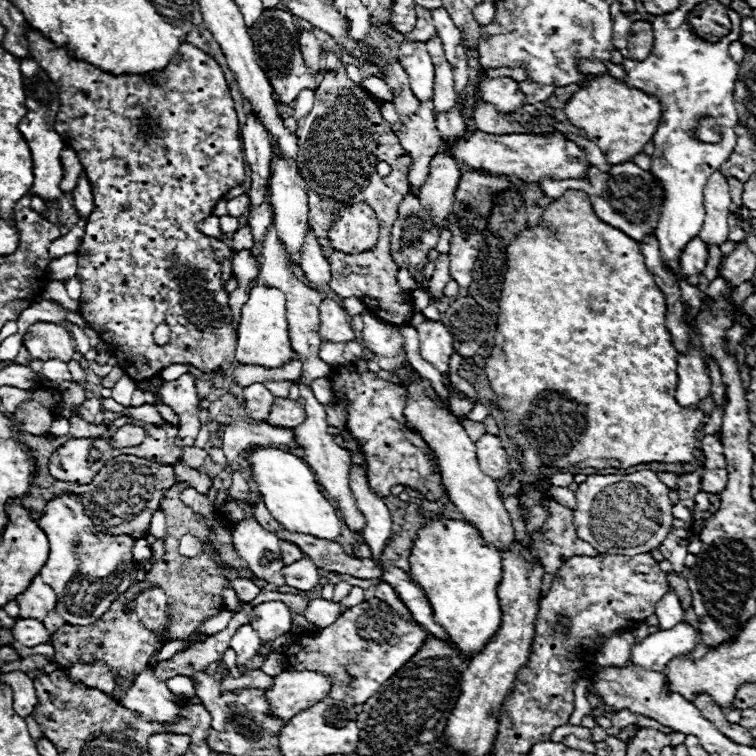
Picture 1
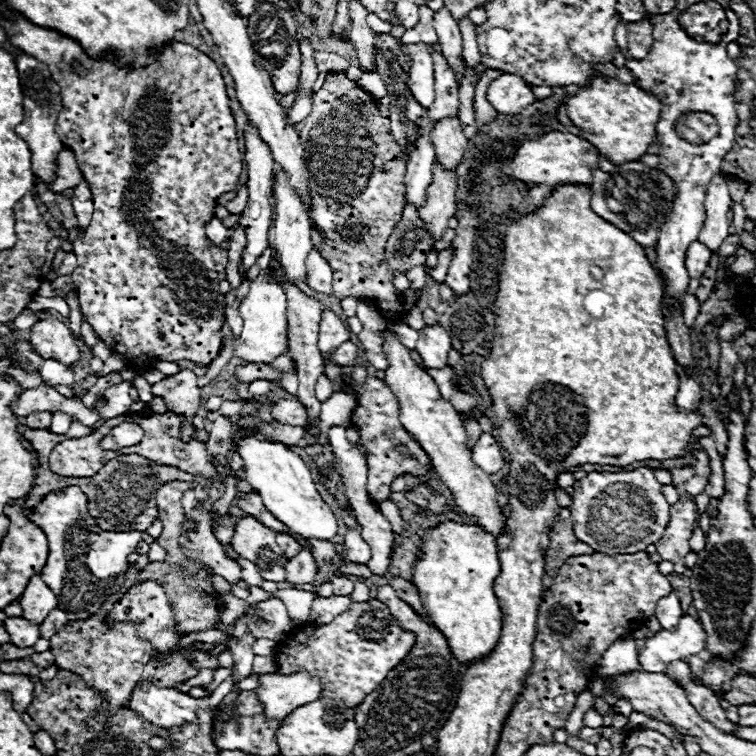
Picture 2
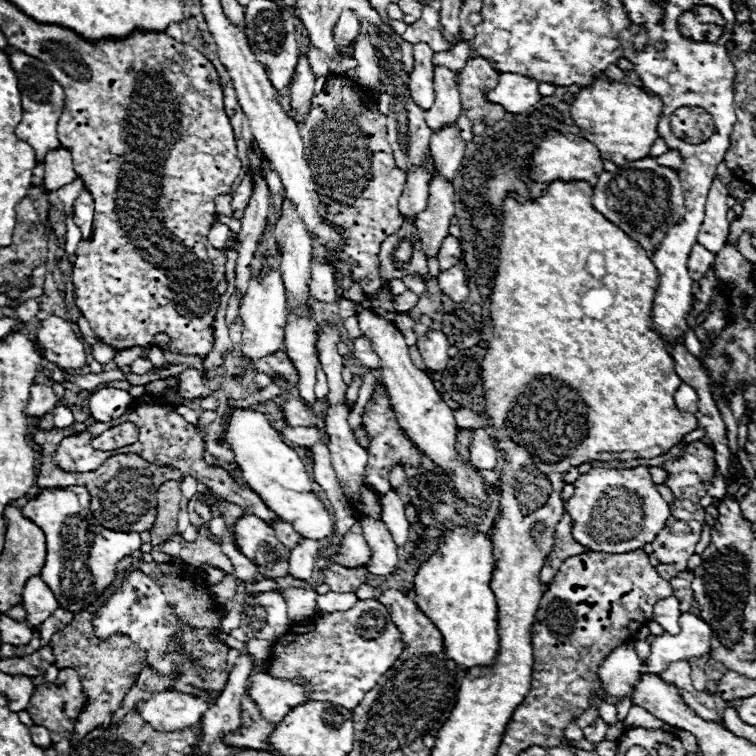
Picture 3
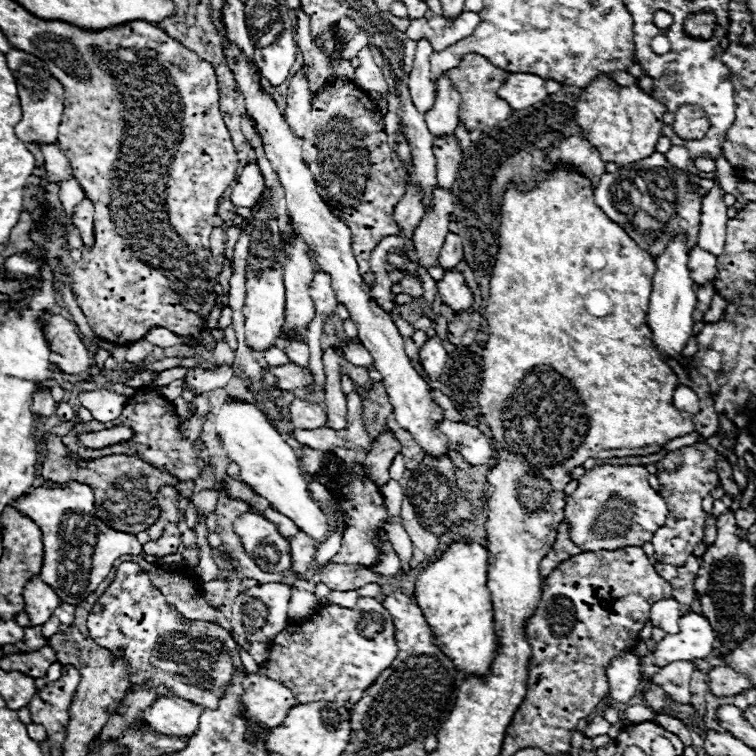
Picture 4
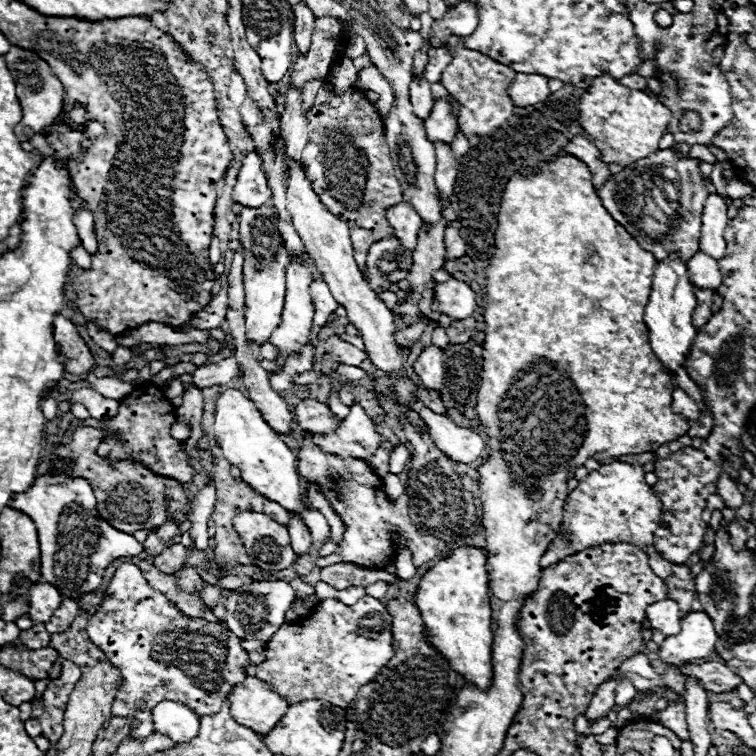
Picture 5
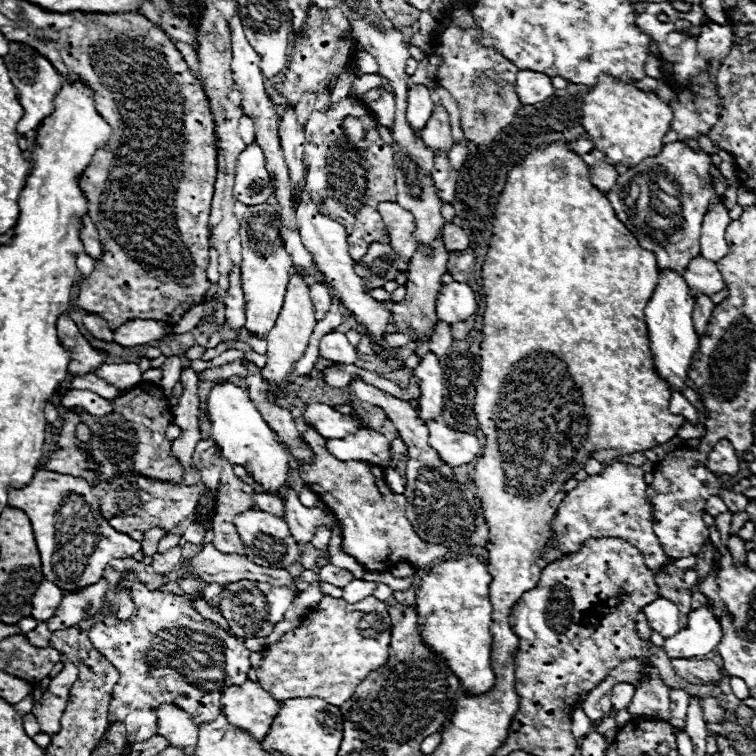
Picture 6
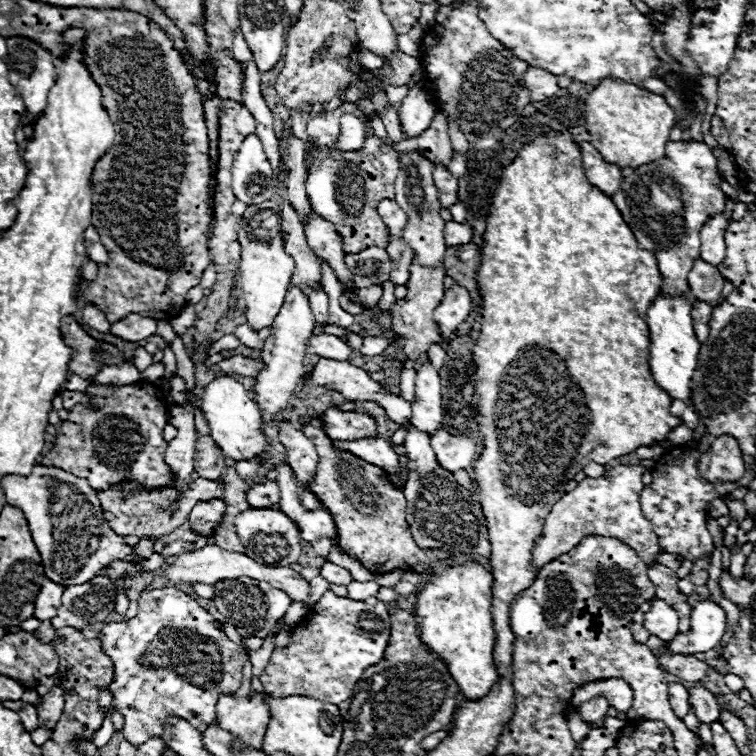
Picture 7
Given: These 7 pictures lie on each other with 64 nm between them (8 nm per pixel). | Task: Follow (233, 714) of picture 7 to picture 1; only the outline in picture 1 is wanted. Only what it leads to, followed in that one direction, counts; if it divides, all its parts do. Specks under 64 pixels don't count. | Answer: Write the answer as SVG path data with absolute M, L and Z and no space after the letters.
M282 672L278 676L272 678L272 686L264 690L270 706L272 706L272 716L278 716L278 718L292 718L294 714L298 714L300 710L320 702L322 698L326 698L328 690L330 690L330 680L322 674L316 674L316 672Z

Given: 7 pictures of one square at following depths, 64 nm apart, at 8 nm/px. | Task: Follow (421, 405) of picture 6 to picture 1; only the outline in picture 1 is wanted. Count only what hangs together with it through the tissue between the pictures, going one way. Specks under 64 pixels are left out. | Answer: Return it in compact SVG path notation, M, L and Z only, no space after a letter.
M422 322L416 326L420 336L420 356L430 362L436 370L449 374L448 361L454 348L452 348L452 334L446 330L442 322Z

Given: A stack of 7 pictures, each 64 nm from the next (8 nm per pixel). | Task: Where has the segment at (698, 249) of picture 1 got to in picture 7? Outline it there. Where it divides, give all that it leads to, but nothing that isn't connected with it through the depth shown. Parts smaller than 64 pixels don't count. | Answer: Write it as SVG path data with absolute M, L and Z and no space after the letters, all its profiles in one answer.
M700 260L692 266L692 272L688 274L690 292L708 304L720 304L722 302L722 274L716 266L710 266L708 262Z

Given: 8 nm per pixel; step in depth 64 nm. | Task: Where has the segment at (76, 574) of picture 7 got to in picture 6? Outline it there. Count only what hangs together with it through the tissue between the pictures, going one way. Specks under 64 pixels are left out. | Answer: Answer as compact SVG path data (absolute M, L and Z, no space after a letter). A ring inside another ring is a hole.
M36 470L32 482L28 482L28 486L16 490L12 486L12 490L8 490L8 506L22 510L34 528L34 538L36 538L36 546L40 550L42 556L42 574L46 580L54 582L56 586L60 586L62 590L76 590L82 586L90 586L96 584L102 578L102 572L106 568L106 564L114 558L130 558L132 554L136 554L140 550L140 542L134 542L128 534L116 532L100 514L100 504L96 500L96 496L92 494L92 486L84 480L84 478L74 478L68 474L60 474L60 472L50 472L50 470ZM62 522L62 560L52 560L52 554L58 550L56 544L56 524Z

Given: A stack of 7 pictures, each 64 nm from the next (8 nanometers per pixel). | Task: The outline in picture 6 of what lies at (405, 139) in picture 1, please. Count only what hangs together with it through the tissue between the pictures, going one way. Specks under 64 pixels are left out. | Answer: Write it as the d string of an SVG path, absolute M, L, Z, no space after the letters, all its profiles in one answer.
M396 202L378 204L378 212L384 224L388 226L392 250L396 250L396 254L400 254L404 262L410 262L412 254L416 252L416 242L412 238L412 232L414 232L412 214L402 206L396 206Z

